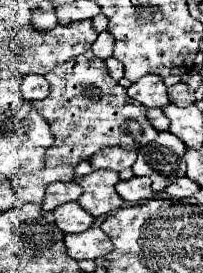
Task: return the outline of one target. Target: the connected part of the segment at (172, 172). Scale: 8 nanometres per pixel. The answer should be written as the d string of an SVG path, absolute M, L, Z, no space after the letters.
M160 132L154 142L140 148L138 160L132 166L134 176L148 176L152 180L152 190L162 192L174 178L186 174L184 152L186 146L180 138L170 132Z

